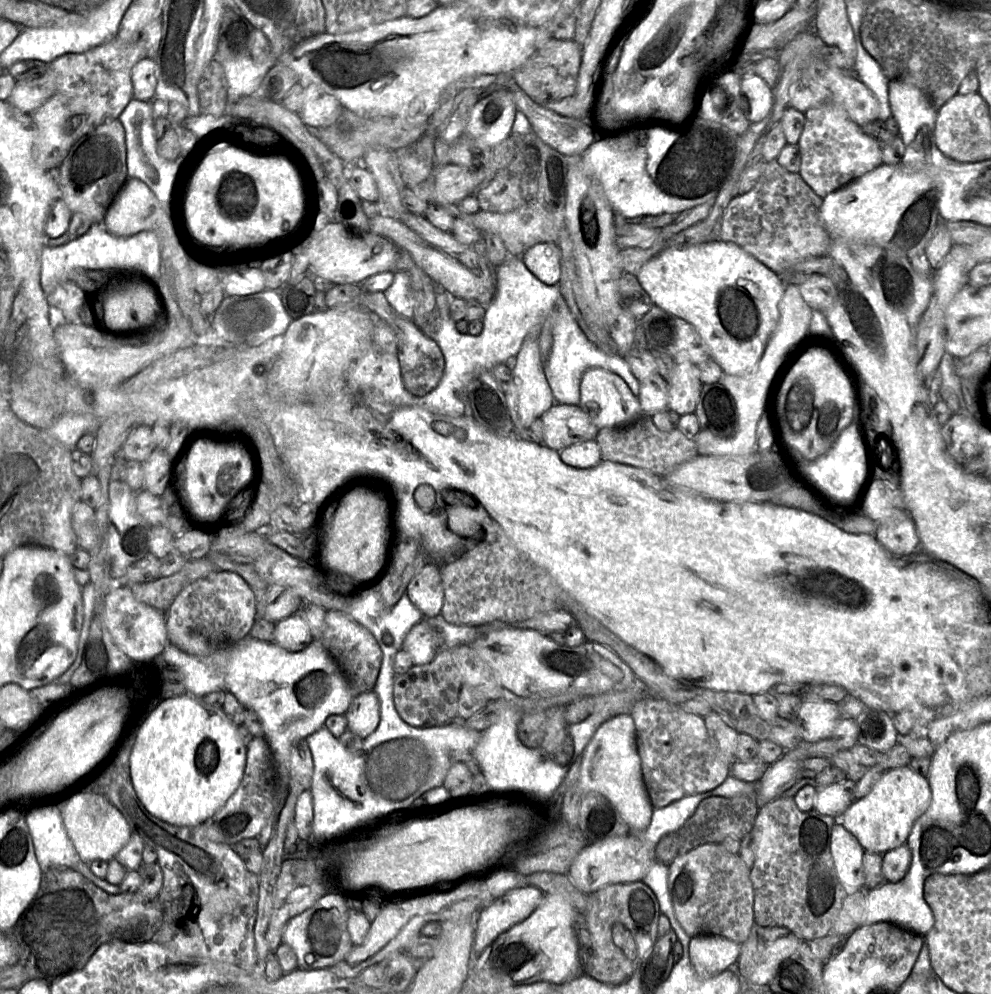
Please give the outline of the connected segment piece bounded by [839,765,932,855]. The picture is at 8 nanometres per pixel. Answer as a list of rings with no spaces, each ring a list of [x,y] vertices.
[[[904,766],[891,769],[874,785],[870,793],[855,800],[839,819],[865,851],[883,855],[905,844],[913,824],[926,812],[932,800],[928,780]]]

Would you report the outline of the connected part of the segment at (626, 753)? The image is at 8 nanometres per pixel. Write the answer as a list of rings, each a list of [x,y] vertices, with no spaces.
[[[629,714],[606,720],[588,742],[583,751],[578,788],[581,796],[588,792],[604,795],[630,827],[644,830],[650,825],[654,808],[643,780],[635,723]]]

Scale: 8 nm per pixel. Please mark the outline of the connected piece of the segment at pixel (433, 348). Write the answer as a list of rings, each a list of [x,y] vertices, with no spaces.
[[[364,292],[364,309],[372,312],[375,318],[380,318],[394,330],[398,340],[398,360],[404,387],[415,396],[425,396],[440,383],[445,369],[445,358],[439,345],[426,337],[412,319],[406,319],[397,314],[388,303],[383,292]]]

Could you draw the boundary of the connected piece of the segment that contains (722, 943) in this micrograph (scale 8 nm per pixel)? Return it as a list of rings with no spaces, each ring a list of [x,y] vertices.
[[[699,935],[691,937],[690,960],[697,975],[712,978],[732,968],[738,960],[740,945],[721,936]]]

